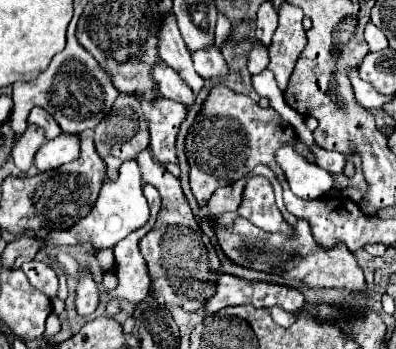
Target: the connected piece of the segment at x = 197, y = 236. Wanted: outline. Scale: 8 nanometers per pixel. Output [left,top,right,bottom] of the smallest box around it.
[137,149,221,313]

